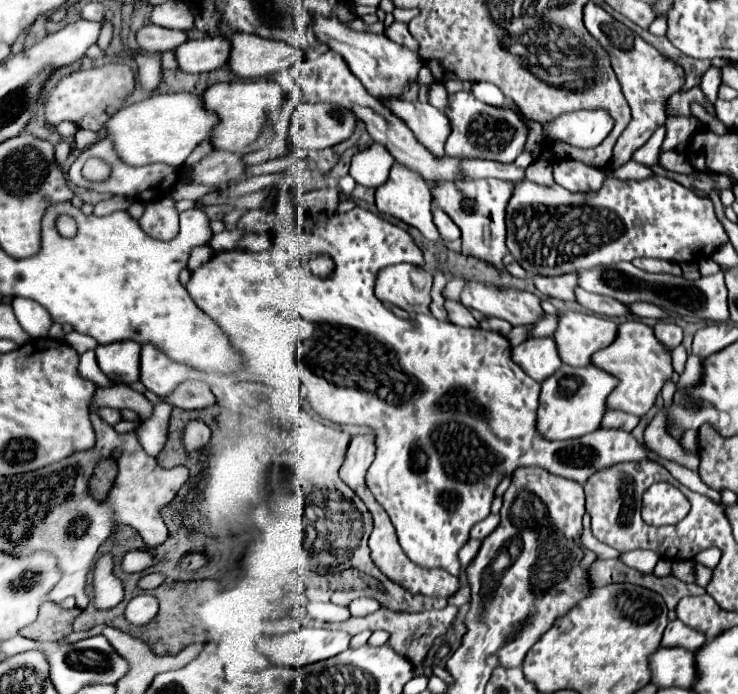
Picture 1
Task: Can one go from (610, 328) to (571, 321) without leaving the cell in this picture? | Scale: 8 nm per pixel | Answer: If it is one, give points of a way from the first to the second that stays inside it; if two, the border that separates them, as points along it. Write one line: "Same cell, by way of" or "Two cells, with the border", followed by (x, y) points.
Same cell, by way of (591, 330)

